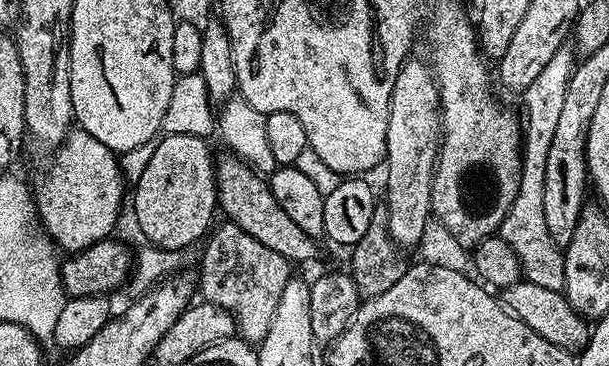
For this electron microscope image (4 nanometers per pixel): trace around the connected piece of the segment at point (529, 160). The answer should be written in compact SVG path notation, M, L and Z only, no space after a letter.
M563 47L556 51L552 55L552 60L536 75L535 82L522 96L524 111L522 110L523 148L520 187L498 232L520 259L523 278L539 284L540 287L558 292L563 290L564 285L564 251L552 239L548 233L548 226L545 225L544 176L549 146L552 144L564 104L565 88L575 64L576 57L572 49L570 51L568 47Z

